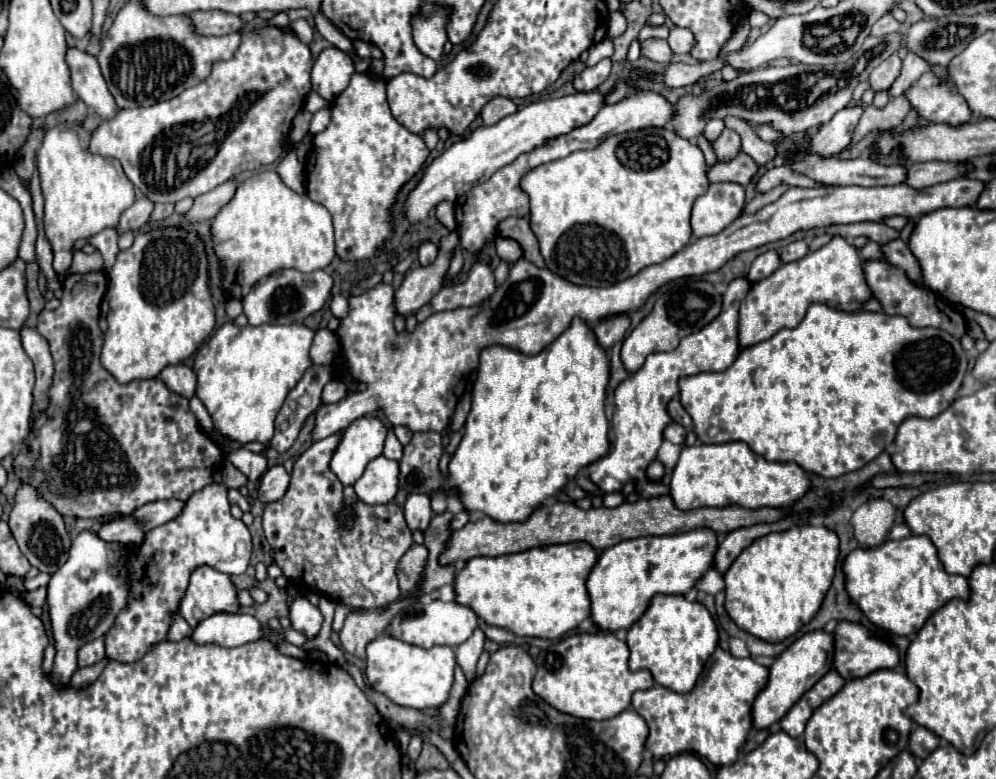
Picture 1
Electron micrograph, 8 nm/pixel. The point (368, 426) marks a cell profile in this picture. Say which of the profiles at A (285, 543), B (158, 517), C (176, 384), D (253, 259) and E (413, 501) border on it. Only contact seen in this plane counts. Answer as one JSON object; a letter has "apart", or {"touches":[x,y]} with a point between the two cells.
{"A":{"touches":[330,460]},"B":"apart","C":"apart","D":"apart","E":"apart"}

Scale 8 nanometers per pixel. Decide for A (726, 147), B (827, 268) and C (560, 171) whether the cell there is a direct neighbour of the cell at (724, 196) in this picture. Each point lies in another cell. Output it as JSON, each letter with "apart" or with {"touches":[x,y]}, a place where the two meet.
{"A":"apart","B":"apart","C":{"touches":[692,208]}}

